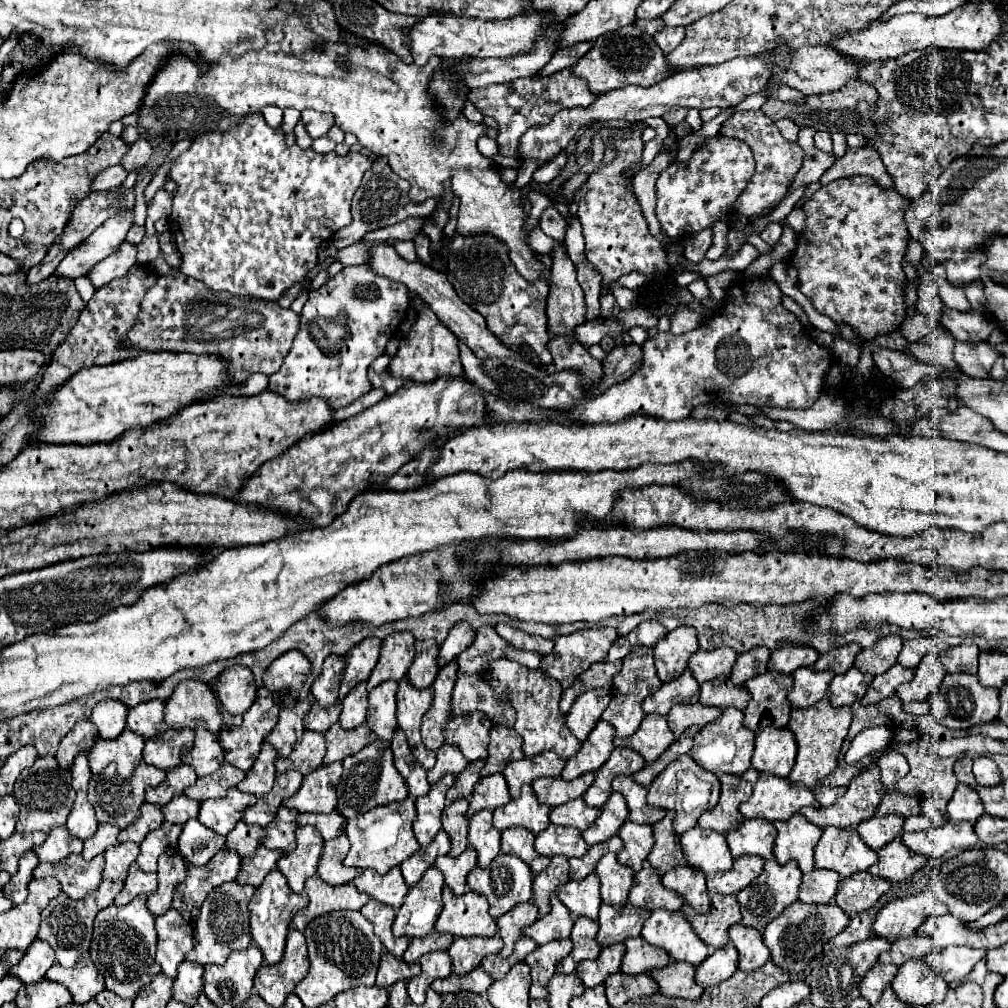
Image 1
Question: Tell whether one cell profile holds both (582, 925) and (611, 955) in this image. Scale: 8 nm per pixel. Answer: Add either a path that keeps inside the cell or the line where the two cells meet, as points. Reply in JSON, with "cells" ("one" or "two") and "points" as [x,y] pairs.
{"cells":"two","points":[[575,973],[575,967],[577,967],[577,965],[582,960],[598,958],[598,956],[600,955],[601,947]]}

